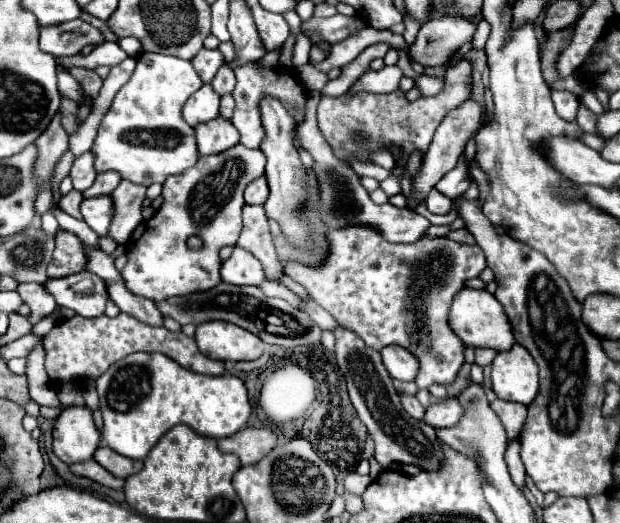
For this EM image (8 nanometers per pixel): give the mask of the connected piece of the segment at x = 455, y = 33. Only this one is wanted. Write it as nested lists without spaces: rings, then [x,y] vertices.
[[[432,18],[408,46],[410,60],[422,66],[442,66],[450,54],[462,48],[476,32],[476,24],[466,18]]]

